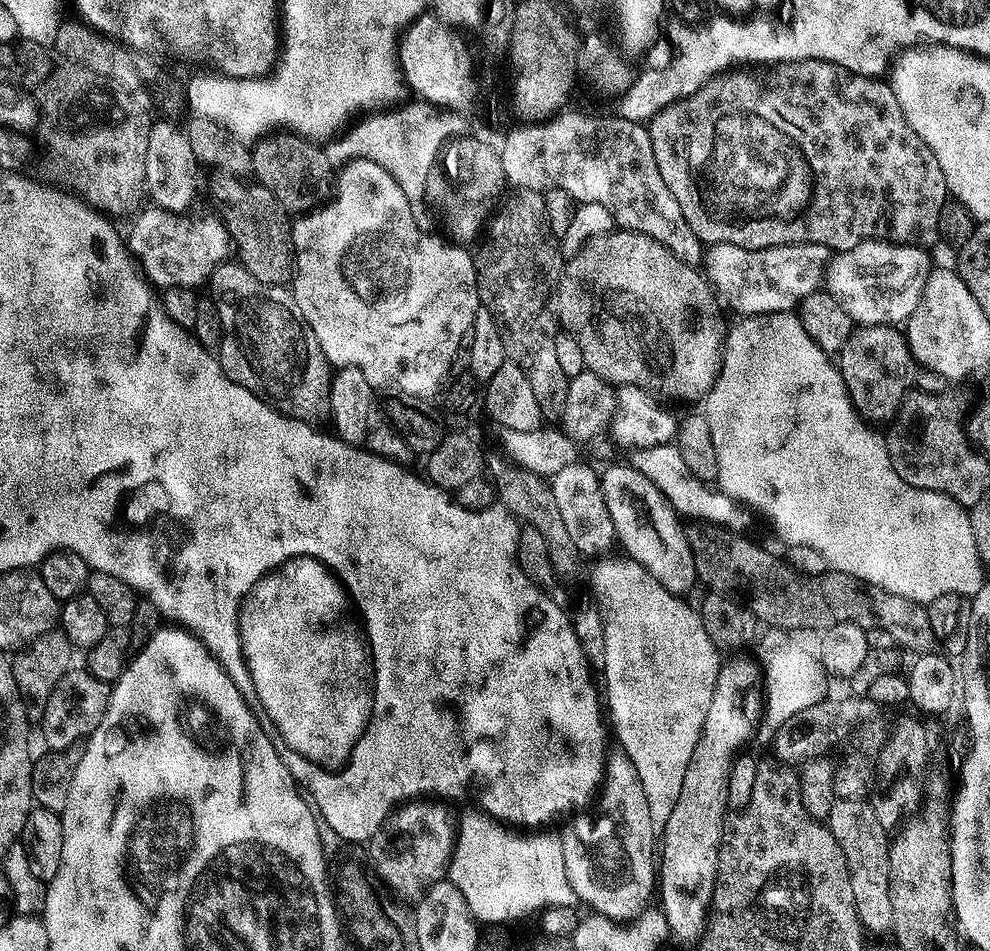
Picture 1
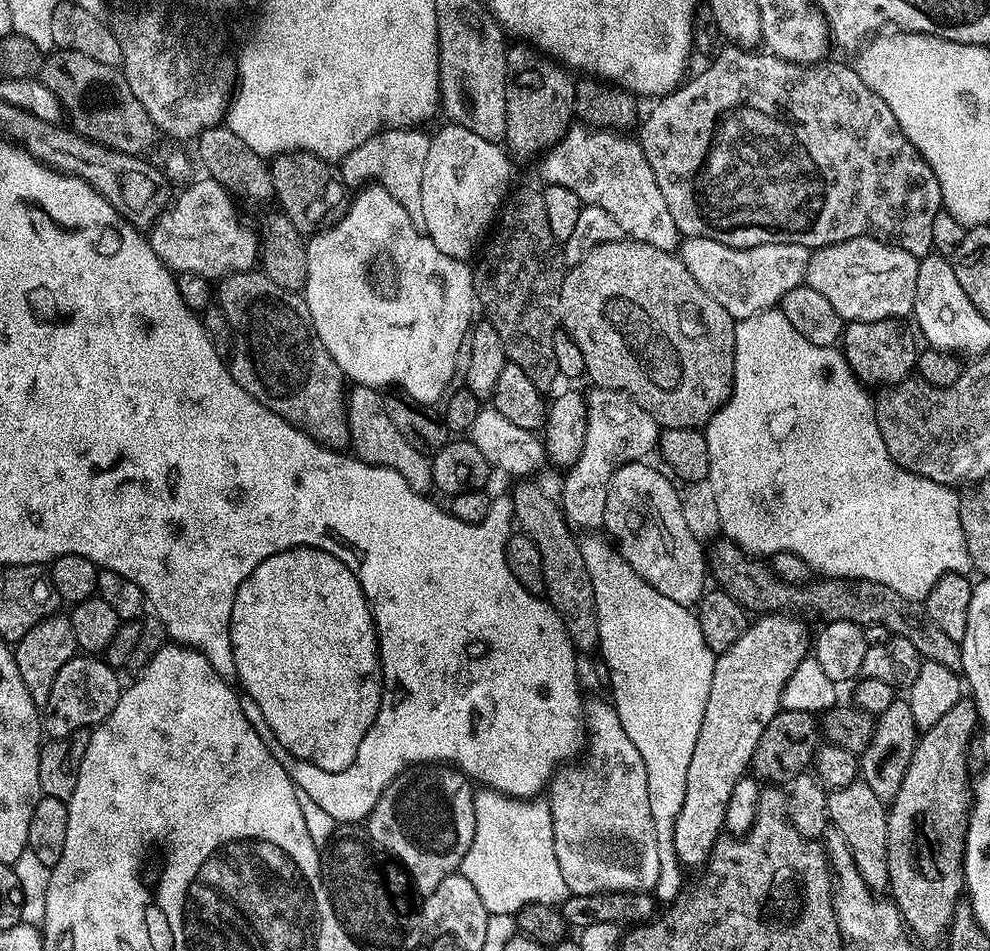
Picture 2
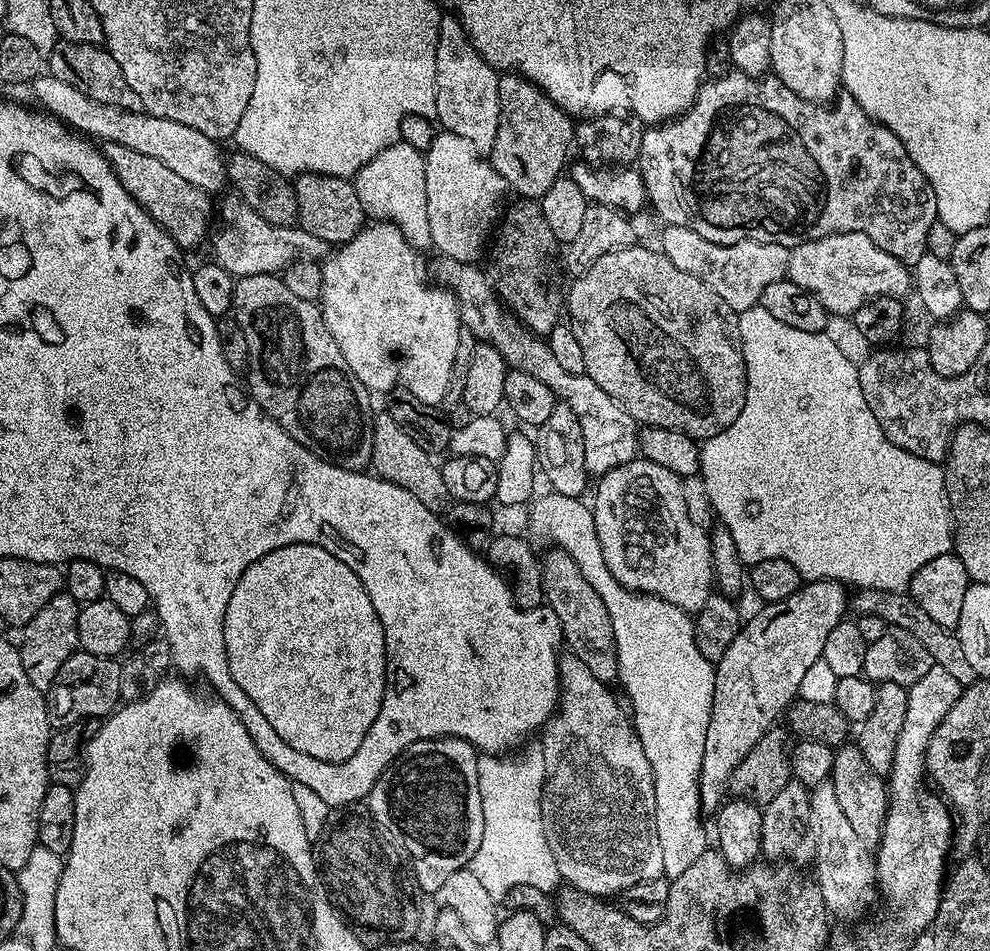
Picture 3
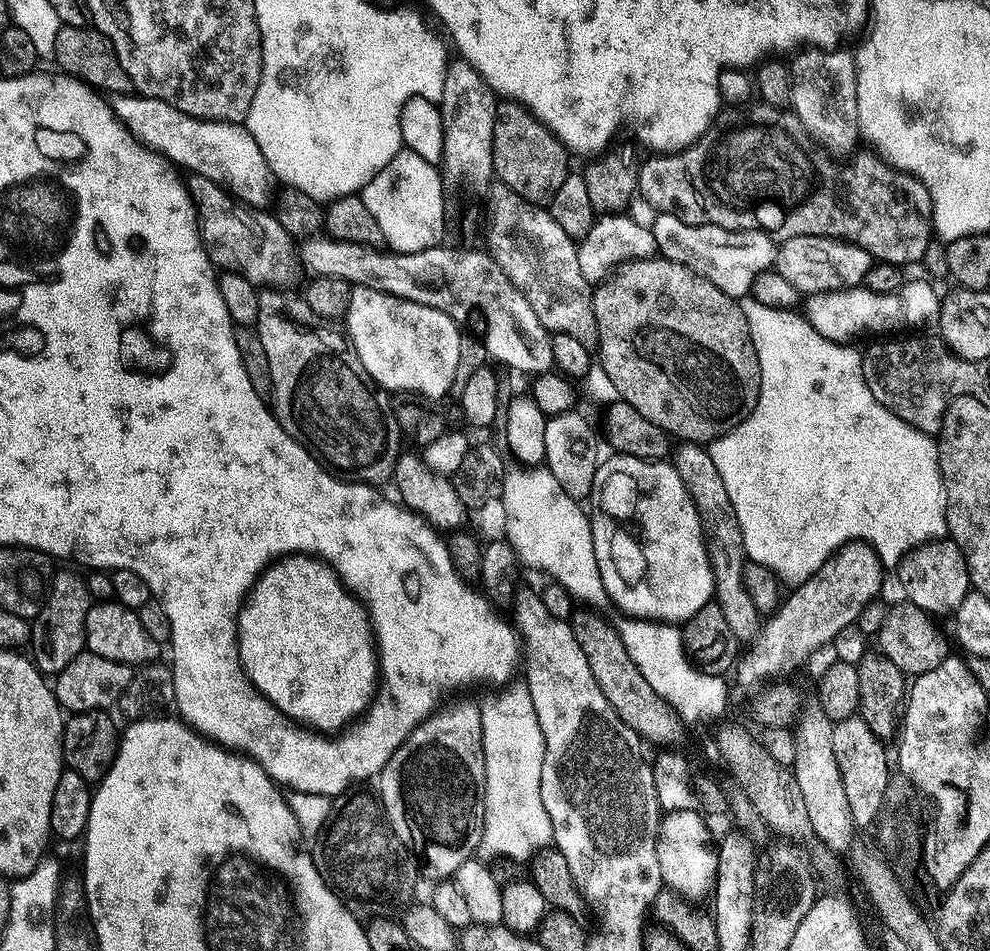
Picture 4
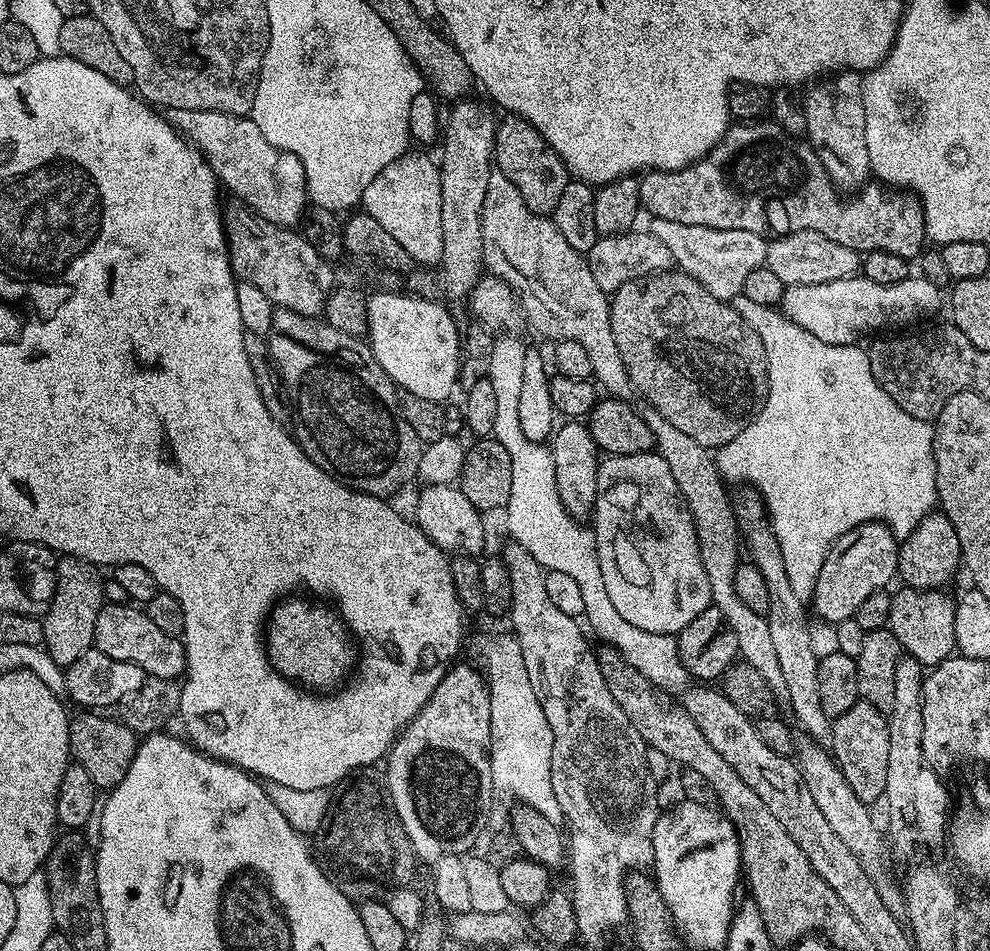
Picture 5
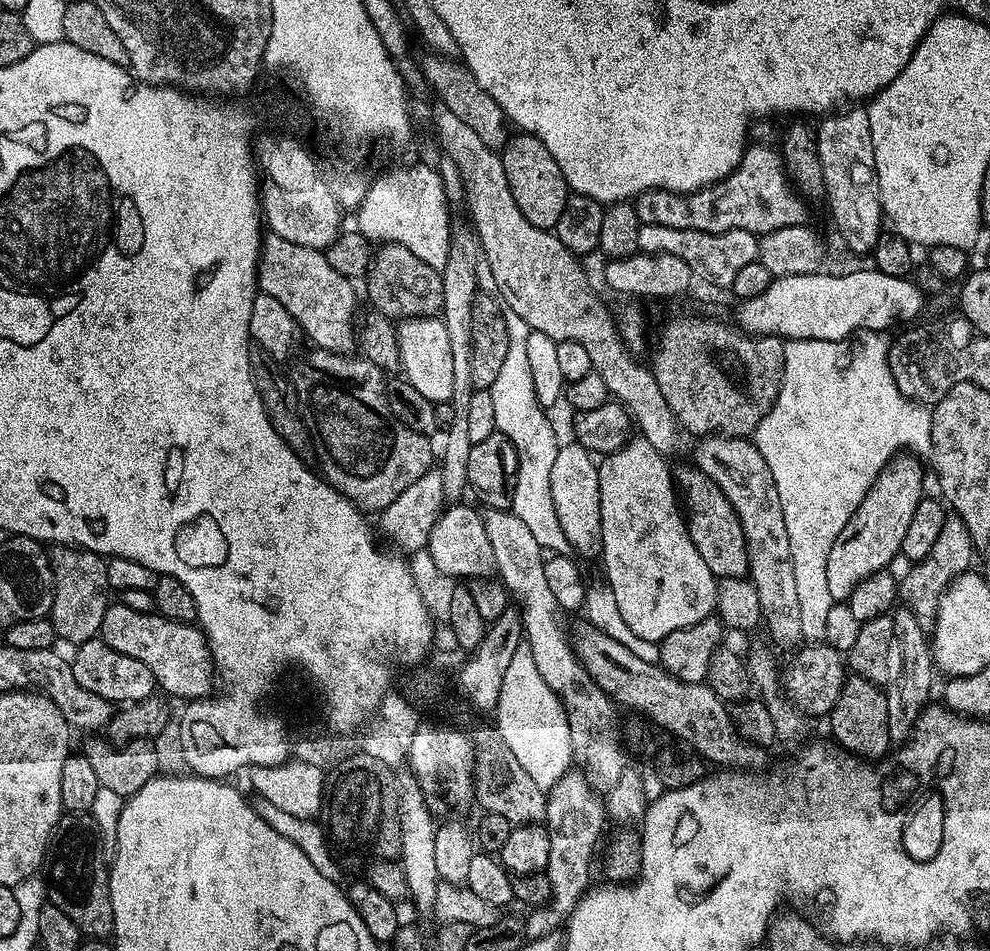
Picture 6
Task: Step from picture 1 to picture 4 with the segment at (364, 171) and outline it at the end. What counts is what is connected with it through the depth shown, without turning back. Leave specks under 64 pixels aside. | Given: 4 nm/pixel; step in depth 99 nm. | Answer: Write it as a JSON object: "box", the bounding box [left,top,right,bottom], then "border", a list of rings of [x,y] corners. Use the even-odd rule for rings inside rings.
{"box":[346,287,462,402],"border":[[[353,287],[348,293],[347,320],[346,335],[374,383],[392,394],[417,392],[437,402],[448,396],[462,332],[445,312],[373,288]]]}

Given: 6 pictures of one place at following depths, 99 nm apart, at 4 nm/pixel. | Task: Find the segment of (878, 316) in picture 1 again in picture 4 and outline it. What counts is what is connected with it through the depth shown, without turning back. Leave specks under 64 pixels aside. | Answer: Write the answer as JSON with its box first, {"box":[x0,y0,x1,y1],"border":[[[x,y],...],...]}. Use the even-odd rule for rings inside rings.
{"box":[774,236,874,294],"border":[[[799,236],[779,241],[774,271],[802,294],[843,293],[848,288],[861,287],[872,267],[874,261],[870,253],[843,238]]]}

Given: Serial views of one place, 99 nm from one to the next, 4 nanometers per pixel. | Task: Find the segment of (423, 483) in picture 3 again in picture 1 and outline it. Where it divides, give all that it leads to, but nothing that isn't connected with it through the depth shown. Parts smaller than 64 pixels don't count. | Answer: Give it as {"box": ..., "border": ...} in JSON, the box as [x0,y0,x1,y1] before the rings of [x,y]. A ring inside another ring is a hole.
{"box":[328,368,414,462],"border":[[[336,368],[331,384],[328,387],[328,411],[335,435],[345,440],[350,446],[364,448],[376,456],[384,456],[387,460],[408,462],[414,456],[408,443],[396,433],[388,422],[388,417],[382,411],[377,389],[366,382],[366,374],[357,368]]]}

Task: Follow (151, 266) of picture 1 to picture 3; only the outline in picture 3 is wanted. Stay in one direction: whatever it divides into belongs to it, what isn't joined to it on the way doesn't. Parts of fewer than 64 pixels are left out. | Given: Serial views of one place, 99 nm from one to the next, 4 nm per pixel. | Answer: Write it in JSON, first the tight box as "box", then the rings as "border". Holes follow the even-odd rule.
{"box":[211,194,329,278],"border":[[[236,194],[226,197],[221,208],[219,205],[218,216],[219,219],[220,216],[224,219],[224,225],[217,232],[215,229],[211,233],[211,259],[218,266],[222,266],[233,278],[254,274],[266,274],[267,276],[280,274],[294,260],[320,262],[329,255],[328,240],[318,238],[299,226],[271,225]]]}

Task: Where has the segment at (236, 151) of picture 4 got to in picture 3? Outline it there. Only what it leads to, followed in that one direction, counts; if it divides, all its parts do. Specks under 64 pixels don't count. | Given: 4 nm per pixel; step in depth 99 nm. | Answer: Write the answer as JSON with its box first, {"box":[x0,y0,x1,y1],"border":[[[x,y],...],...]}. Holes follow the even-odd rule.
{"box":[30,74,226,194],"border":[[[41,74],[30,85],[32,96],[39,107],[49,116],[63,121],[77,133],[85,137],[97,136],[100,142],[130,146],[130,150],[138,150],[138,154],[147,154],[150,158],[158,158],[162,166],[170,166],[174,174],[186,178],[194,186],[204,192],[216,194],[226,184],[225,153],[220,153],[221,145],[215,140],[206,138],[199,130],[190,126],[182,126],[182,122],[170,122],[170,118],[158,118],[146,111],[128,112],[118,106],[110,106],[82,94],[70,82],[62,82],[62,78],[54,78]]]}

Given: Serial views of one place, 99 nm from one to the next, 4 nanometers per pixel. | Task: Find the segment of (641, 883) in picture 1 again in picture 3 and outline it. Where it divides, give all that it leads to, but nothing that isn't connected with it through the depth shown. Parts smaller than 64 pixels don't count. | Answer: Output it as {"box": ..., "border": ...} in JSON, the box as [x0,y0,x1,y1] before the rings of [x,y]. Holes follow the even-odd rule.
{"box":[538,655,664,898],"border":[[[561,655],[558,711],[544,725],[544,741],[538,744],[544,755],[542,822],[561,881],[601,898],[615,897],[636,883],[664,876],[662,849],[655,829],[654,778],[650,762],[629,713],[620,709],[610,689],[576,656]]]}

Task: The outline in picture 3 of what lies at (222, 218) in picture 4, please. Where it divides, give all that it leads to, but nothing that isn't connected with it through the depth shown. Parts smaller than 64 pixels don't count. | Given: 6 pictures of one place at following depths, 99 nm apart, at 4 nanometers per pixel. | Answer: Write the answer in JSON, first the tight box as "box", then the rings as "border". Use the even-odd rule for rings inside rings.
{"box":[102,143,214,249],"border":[[[105,143],[102,151],[104,157],[108,159],[108,165],[114,170],[114,174],[122,182],[124,189],[149,212],[156,223],[161,224],[170,233],[174,242],[180,245],[181,249],[196,248],[203,240],[205,243],[210,232],[208,223],[211,222],[212,216],[214,220],[213,197],[209,193],[190,182],[186,182],[186,178],[181,178],[179,174],[174,174],[174,170],[170,170],[170,166],[162,166],[162,162],[158,162],[158,158],[150,158],[147,154],[138,154],[138,150],[130,150],[130,146]]]}

